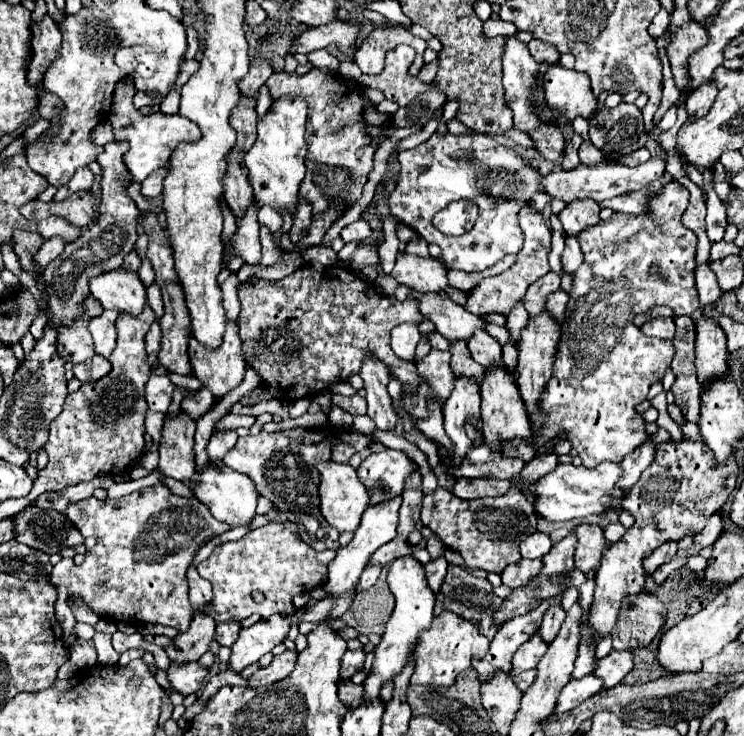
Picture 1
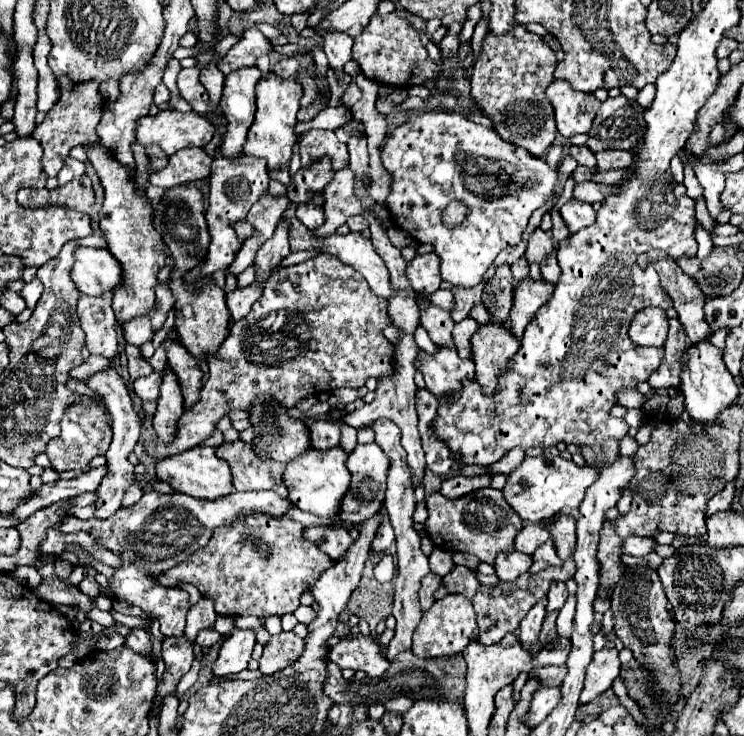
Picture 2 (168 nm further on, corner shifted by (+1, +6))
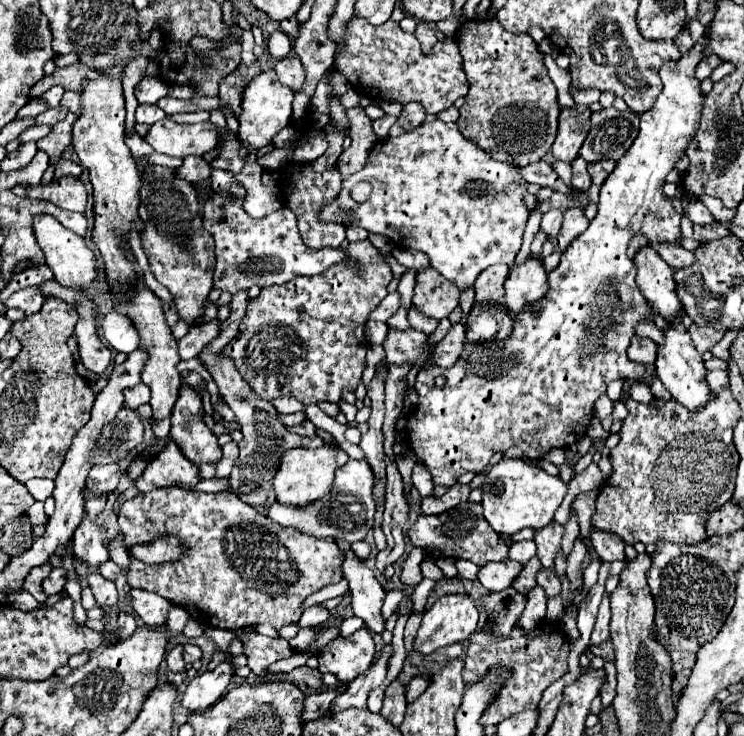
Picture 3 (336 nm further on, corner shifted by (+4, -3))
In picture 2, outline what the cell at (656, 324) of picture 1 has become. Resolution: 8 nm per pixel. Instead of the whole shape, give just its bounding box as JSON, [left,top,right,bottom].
[628,308,668,348]

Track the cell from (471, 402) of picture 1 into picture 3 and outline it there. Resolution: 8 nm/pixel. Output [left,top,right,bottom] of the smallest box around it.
[383,329,431,367]

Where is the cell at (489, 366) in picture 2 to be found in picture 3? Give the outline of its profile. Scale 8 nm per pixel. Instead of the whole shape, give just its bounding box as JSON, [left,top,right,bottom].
[465,303,511,341]

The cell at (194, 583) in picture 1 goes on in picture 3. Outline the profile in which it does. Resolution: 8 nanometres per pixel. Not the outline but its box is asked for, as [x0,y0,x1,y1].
[167,643,185,671]

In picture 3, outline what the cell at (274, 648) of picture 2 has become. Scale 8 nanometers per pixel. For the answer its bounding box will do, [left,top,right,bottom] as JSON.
[245,633,293,675]

